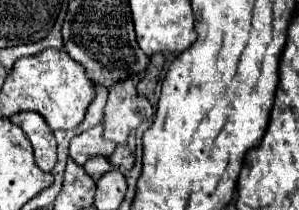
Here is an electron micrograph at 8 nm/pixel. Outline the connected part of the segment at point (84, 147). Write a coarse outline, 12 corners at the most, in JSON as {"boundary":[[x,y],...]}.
{"boundary":[[103,125],[71,139],[69,155],[83,165],[93,155],[111,157],[115,143]]}

